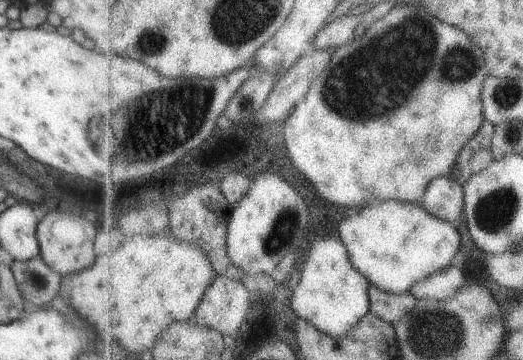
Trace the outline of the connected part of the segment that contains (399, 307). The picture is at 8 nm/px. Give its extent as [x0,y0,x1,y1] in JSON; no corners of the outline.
[371,286,419,325]

